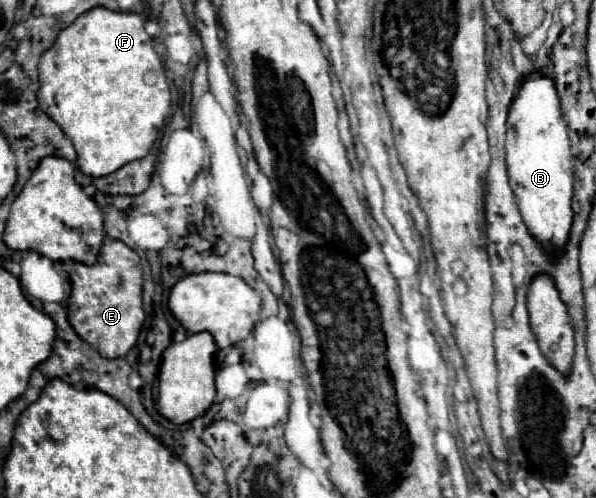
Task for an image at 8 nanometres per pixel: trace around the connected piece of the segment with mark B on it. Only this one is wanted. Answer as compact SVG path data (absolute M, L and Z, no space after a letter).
M544 73L526 75L508 109L506 121L506 165L516 203L528 231L536 241L560 249L572 227L572 183L574 155L570 151L568 129L560 109L556 83Z

